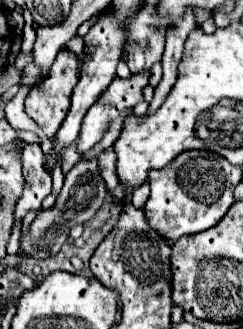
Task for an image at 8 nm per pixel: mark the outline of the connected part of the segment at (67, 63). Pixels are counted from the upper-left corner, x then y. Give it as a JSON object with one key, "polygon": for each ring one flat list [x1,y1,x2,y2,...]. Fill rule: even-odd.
{"polygon":[[61,49,57,53,57,59,51,67,47,81,43,81,43,85,39,85,39,89,31,89,29,95,25,97,25,113,45,131,47,137,53,137,55,129,59,129,59,125,63,123,63,117,67,115,67,109,69,109,71,93,73,93,77,81,79,81,79,59,73,51]]}

